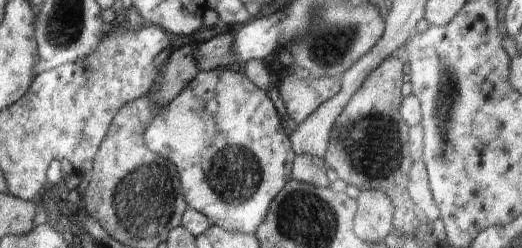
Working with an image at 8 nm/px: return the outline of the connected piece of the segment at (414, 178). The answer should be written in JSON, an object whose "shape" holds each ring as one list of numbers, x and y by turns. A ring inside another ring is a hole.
{"shape":[[413,161,409,170,407,189,410,198,414,201,416,210,422,210,426,214,428,226,439,218,440,213,433,201,424,161]]}

